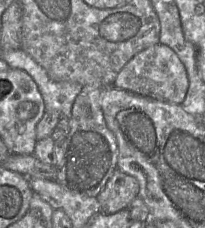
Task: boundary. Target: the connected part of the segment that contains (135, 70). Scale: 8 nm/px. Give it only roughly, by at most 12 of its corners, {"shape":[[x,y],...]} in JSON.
{"shape":[[175,52],[136,54],[113,87],[181,105],[189,86]]}

